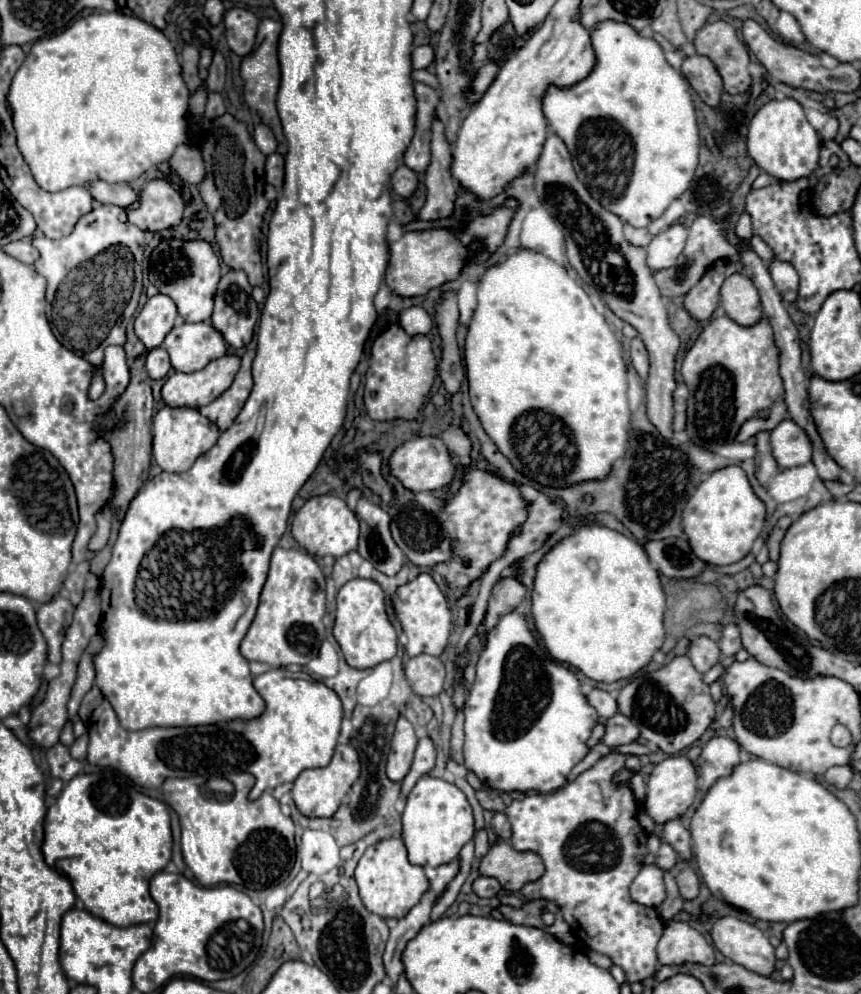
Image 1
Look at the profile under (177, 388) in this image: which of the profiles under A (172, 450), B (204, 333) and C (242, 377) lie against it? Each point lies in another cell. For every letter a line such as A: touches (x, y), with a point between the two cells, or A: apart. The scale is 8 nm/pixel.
A: touches (180, 406)
B: touches (203, 367)
C: touches (226, 388)

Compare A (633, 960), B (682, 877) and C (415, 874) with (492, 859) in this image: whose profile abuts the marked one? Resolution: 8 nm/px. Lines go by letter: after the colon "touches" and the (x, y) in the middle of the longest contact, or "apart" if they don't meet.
A: touches (534, 853)
B: apart
C: apart

